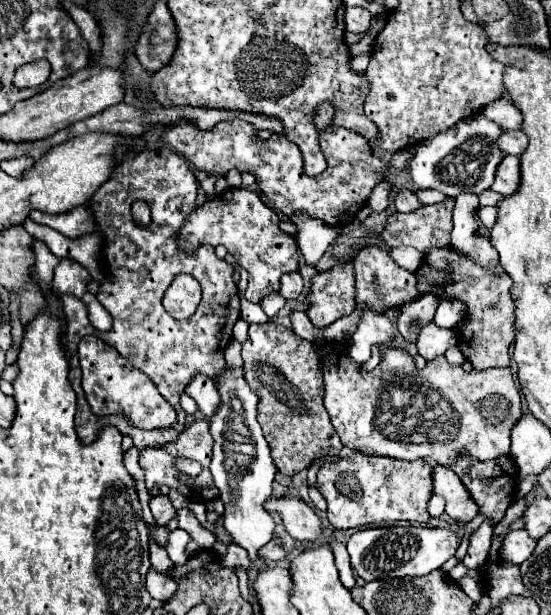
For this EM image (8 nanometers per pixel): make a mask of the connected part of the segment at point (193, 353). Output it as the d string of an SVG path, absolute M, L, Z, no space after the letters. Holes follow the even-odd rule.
M163 147L163 149L147 149L147 151L141 151L139 155L133 155L133 157L125 157L125 161L121 161L121 165L113 171L111 179L105 181L91 197L89 201L89 209L97 221L97 227L103 235L103 247L101 247L101 253L99 253L99 261L101 261L101 269L103 269L103 283L99 287L99 292L96 297L98 301L107 307L107 311L111 313L113 317L113 327L111 331L102 334L102 339L115 347L125 359L129 359L137 369L141 369L145 375L151 377L151 381L155 383L155 387L159 389L159 393L171 401L171 405L175 405L175 411L179 415L179 421L173 429L154 429L151 431L141 431L141 429L133 427L127 417L123 415L108 415L103 419L95 417L91 411L89 411L89 405L87 405L87 399L85 399L85 393L81 389L81 375L79 375L79 367L77 367L77 343L81 341L83 335L89 335L93 333L93 325L89 323L87 319L87 307L81 299L77 299L75 295L59 295L59 301L63 305L63 317L65 317L65 339L67 339L67 351L69 351L69 383L73 387L73 391L77 393L77 413L75 413L75 429L77 429L77 437L83 445L89 445L97 439L97 435L101 433L101 429L107 425L115 426L121 435L129 435L133 439L133 445L137 449L157 449L157 447L165 447L173 441L177 441L177 437L181 435L181 431L185 429L185 421L183 421L183 409L179 405L179 397L181 393L185 391L185 387L191 383L191 379L197 375L197 373L203 373L207 375L209 379L217 381L217 377L223 373L225 369L225 361L223 361L223 353L227 349L227 345L231 343L233 339L233 325L235 321L241 317L239 309L233 309L231 303L239 297L237 293L237 285L233 283L231 275L233 275L233 265L229 265L227 261L219 259L213 251L211 245L205 245L205 247L199 247L193 255L187 255L187 253L181 253L177 251L175 247L175 241L177 241L177 231L179 227L183 225L185 217L197 207L195 205L195 199L197 199L197 183L195 183L195 175L193 171L187 167L187 161L177 155L173 149L169 147ZM135 201L145 201L151 209L151 223L147 227L139 227L133 223L133 217L131 217L131 205ZM179 273L189 273L193 275L199 283L201 283L201 291L203 291L203 305L217 305L217 307L201 307L197 309L189 319L185 321L175 321L161 305L161 299L163 299L163 293L165 289L171 285L173 277L179 275Z

